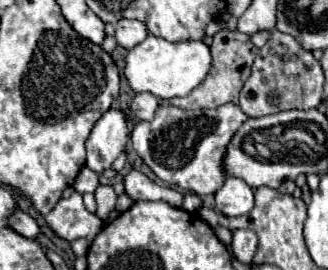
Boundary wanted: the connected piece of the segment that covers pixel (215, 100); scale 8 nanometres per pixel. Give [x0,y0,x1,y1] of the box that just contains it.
[163,30,259,110]

